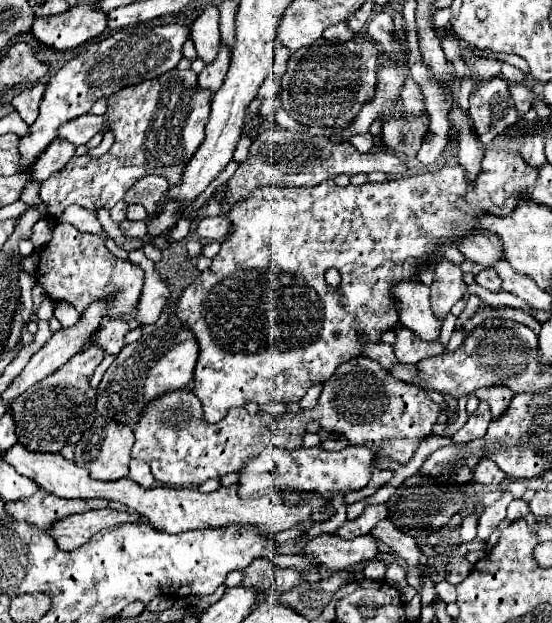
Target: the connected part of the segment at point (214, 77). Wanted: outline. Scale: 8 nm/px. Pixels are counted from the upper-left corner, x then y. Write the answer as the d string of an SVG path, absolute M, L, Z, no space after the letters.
M219 47L219 55L213 65L207 65L203 73L197 77L197 83L201 89L211 91L211 95L221 87L221 81L225 79L225 71L229 69L229 51L225 47Z

